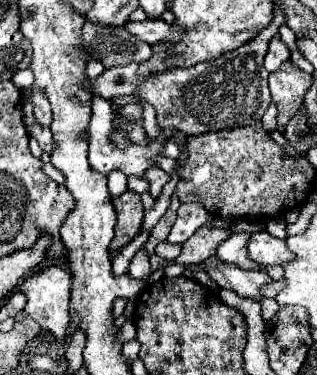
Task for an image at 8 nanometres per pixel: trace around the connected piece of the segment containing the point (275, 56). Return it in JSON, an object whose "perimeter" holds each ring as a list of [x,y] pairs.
{"perimeter":[[[274,37],[270,41],[270,47],[268,47],[268,53],[266,53],[266,59],[264,59],[266,69],[274,71],[288,59],[290,59],[290,49],[286,47],[286,43],[280,37]]]}

